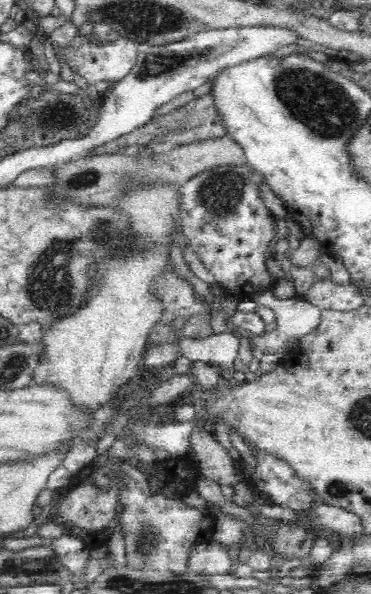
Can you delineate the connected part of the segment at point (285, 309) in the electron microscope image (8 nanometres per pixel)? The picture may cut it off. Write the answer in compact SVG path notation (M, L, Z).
M263 287L263 289L255 290L248 297L248 300L253 301L253 303L263 304L264 306L273 309L277 323L277 328L272 330L270 333L267 333L266 335L263 334L262 336L255 336L254 339L249 339L251 351L259 349L259 351L264 354L280 353L284 355L288 353L289 343L293 343L293 341L297 343L300 337L313 331L320 322L322 310L319 309L319 307L305 299L297 299L295 297L287 299L276 298L273 294L273 289L270 287L267 287L267 289L266 287Z

